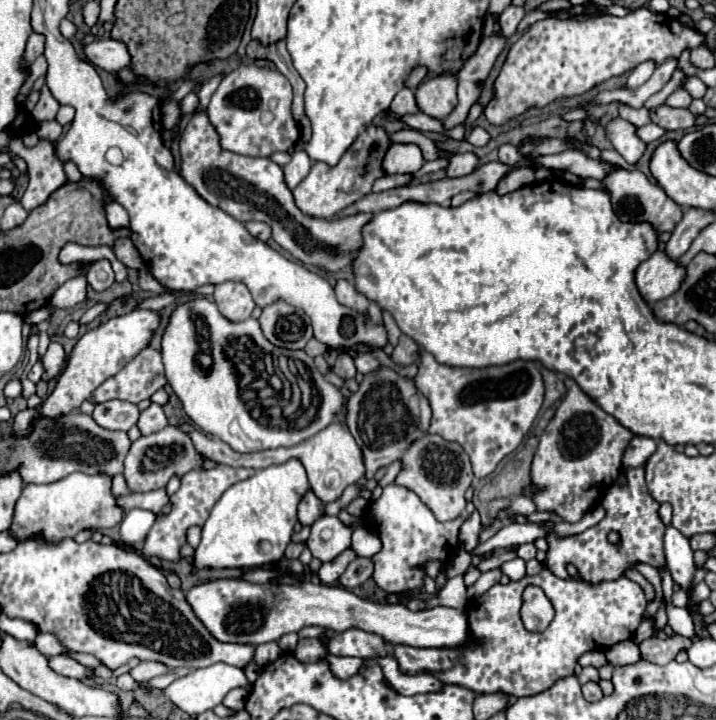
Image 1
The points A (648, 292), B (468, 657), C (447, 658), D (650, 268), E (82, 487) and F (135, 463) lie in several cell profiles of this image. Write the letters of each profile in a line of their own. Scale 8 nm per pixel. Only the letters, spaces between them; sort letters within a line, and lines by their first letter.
A D
B C
E
F

